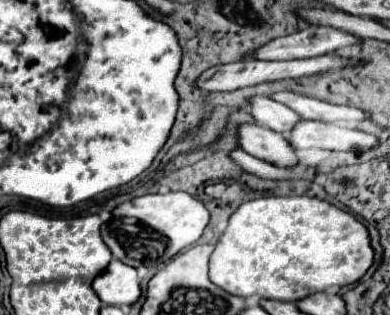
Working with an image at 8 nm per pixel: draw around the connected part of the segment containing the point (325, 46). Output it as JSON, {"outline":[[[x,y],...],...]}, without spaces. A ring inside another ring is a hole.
{"outline":[[[309,25],[303,31],[297,31],[287,37],[277,37],[269,41],[267,45],[255,49],[249,53],[251,59],[263,59],[263,61],[287,61],[287,59],[305,59],[297,55],[317,57],[331,53],[335,49],[347,47],[357,43],[359,39],[351,33],[337,31],[333,27],[317,27]]]}

